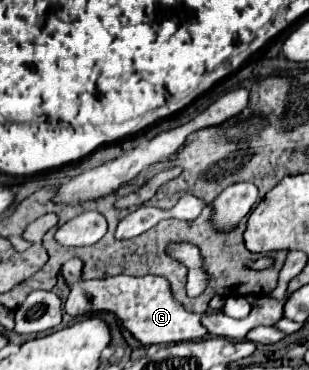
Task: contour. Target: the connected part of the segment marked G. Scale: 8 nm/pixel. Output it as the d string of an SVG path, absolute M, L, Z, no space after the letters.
M78 258L68 260L61 268L61 274L70 289L66 314L88 316L96 312L112 312L142 346L194 342L206 336L206 330L200 324L204 314L182 310L182 306L170 296L170 284L162 276L112 276L106 280L84 280L82 268L83 263Z

